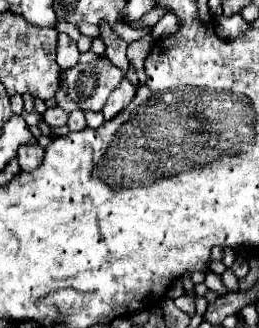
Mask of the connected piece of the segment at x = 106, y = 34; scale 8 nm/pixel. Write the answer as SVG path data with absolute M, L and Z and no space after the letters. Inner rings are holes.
M99 24L99 32L101 32L101 40L105 42L107 50L105 50L105 56L115 64L119 66L123 72L129 68L129 60L127 60L127 42L121 40L113 28L109 24Z

